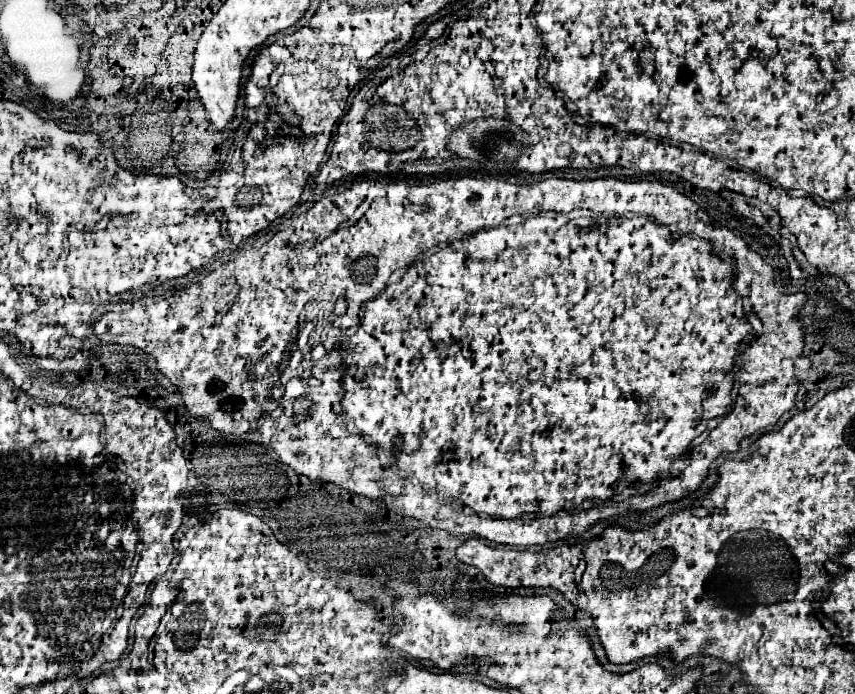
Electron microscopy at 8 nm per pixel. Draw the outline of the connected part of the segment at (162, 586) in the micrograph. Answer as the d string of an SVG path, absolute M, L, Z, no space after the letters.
M166 580L156 582L152 589L149 602L145 605L149 605L149 603L171 603L173 599L169 599L171 595L169 595L169 587L167 585Z

